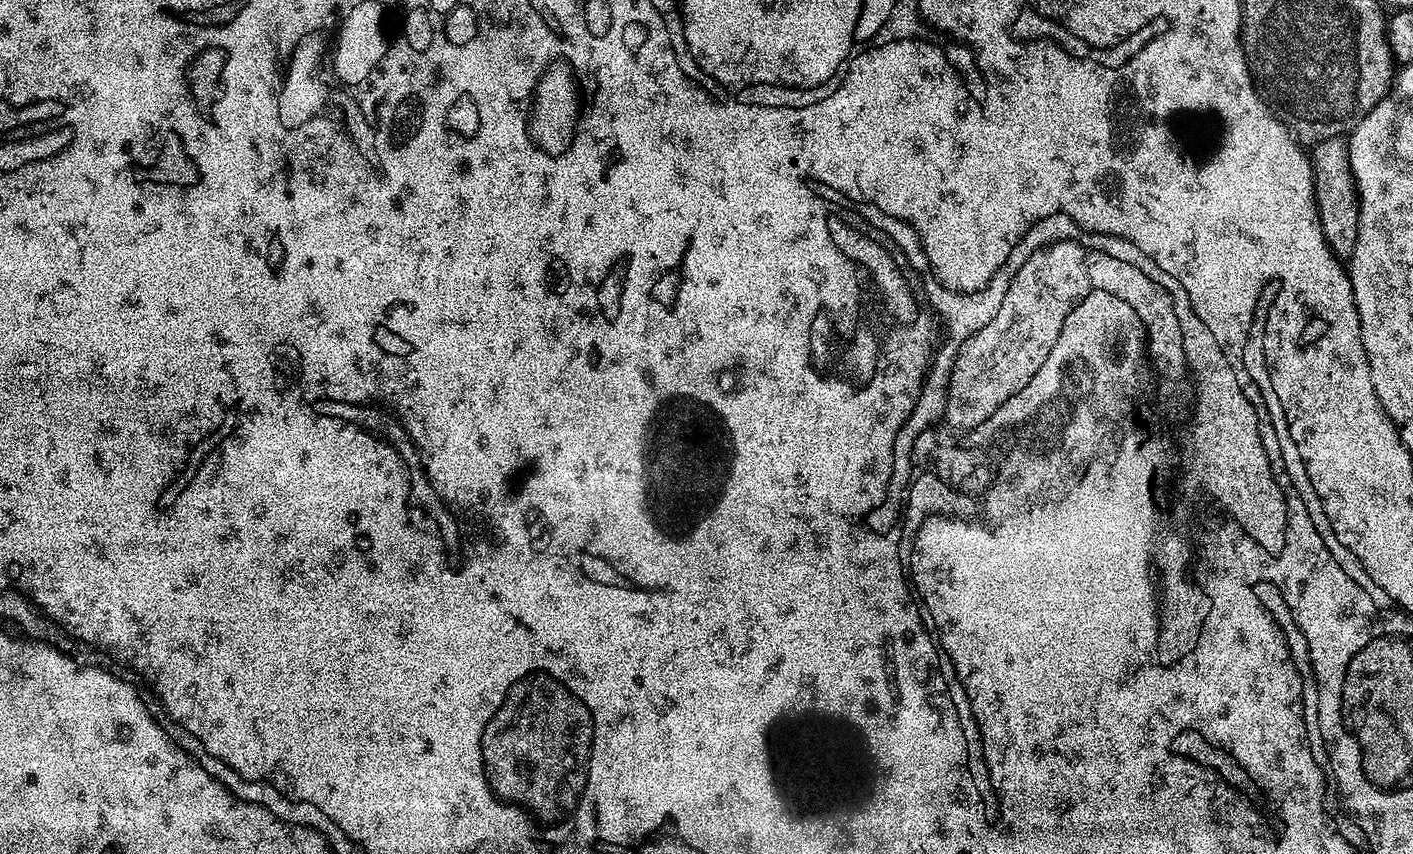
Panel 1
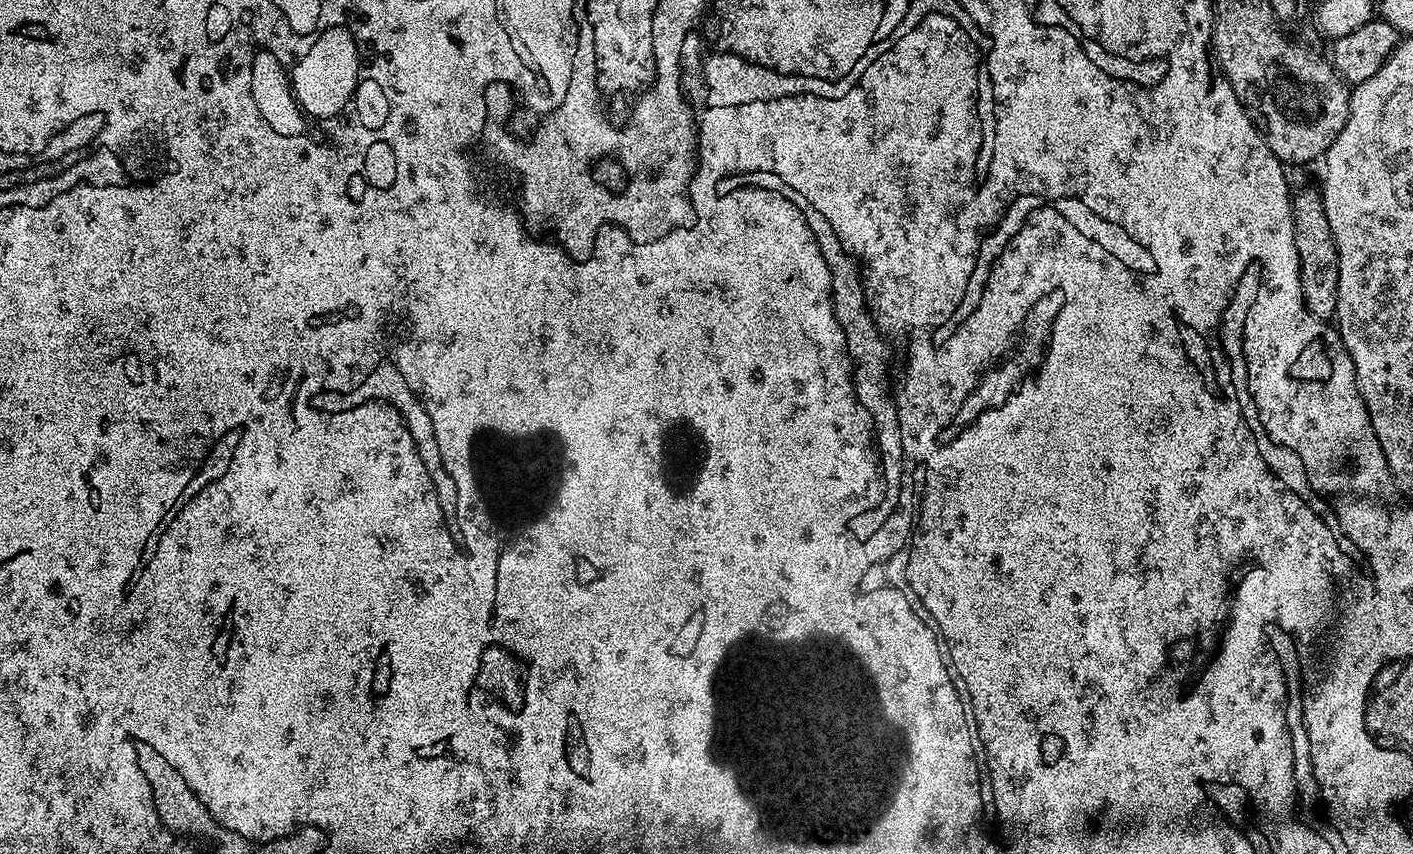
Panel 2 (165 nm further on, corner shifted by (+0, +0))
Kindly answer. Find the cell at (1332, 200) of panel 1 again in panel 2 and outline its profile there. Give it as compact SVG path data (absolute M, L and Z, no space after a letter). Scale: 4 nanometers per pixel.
M1304 188L1292 198L1292 225L1294 226L1294 246L1298 250L1300 281L1304 305L1319 320L1331 321L1336 314L1338 298L1338 250L1330 230L1330 222L1324 209L1324 198L1319 191Z

